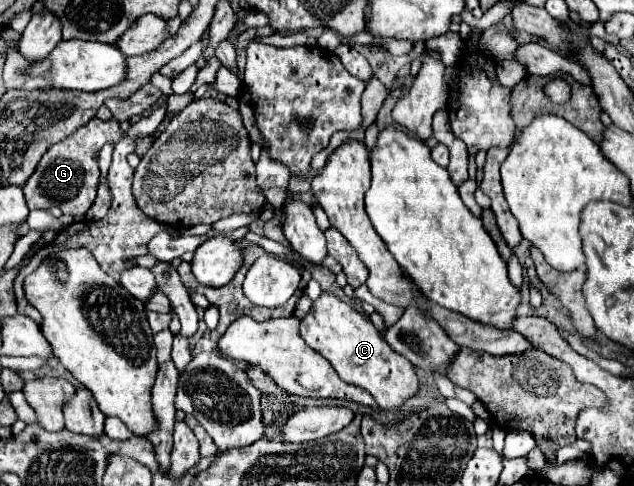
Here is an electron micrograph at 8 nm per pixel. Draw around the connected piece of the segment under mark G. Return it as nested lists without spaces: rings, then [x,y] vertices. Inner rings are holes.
[[[93,117],[93,121],[89,121],[89,125],[83,125],[81,129],[77,129],[77,133],[73,133],[73,137],[67,137],[65,141],[51,145],[51,149],[49,149],[49,153],[45,153],[41,165],[37,165],[37,173],[33,173],[33,177],[23,187],[29,209],[49,209],[49,207],[57,205],[65,215],[83,217],[97,197],[99,165],[93,155],[107,141],[117,143],[119,139],[123,139],[123,131],[119,129],[119,121],[115,117],[111,117],[109,121],[101,121],[99,117]]]

